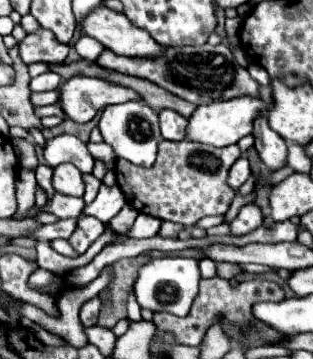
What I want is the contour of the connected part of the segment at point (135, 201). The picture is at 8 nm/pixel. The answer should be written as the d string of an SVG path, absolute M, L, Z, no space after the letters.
M186 139L184 141L160 141L158 159L150 169L132 165L130 161L124 161L124 159L116 159L114 173L116 173L118 185L124 191L130 207L134 207L140 213L158 217L158 219L168 219L168 221L176 221L186 227L192 227L198 219L202 219L206 215L224 215L230 209L230 203L232 203L236 191L230 189L226 179L228 179L228 169L232 167L232 163L238 157L240 157L238 145L228 145L228 147L218 149L218 147L210 147L210 145L202 145L202 143L192 143Z

